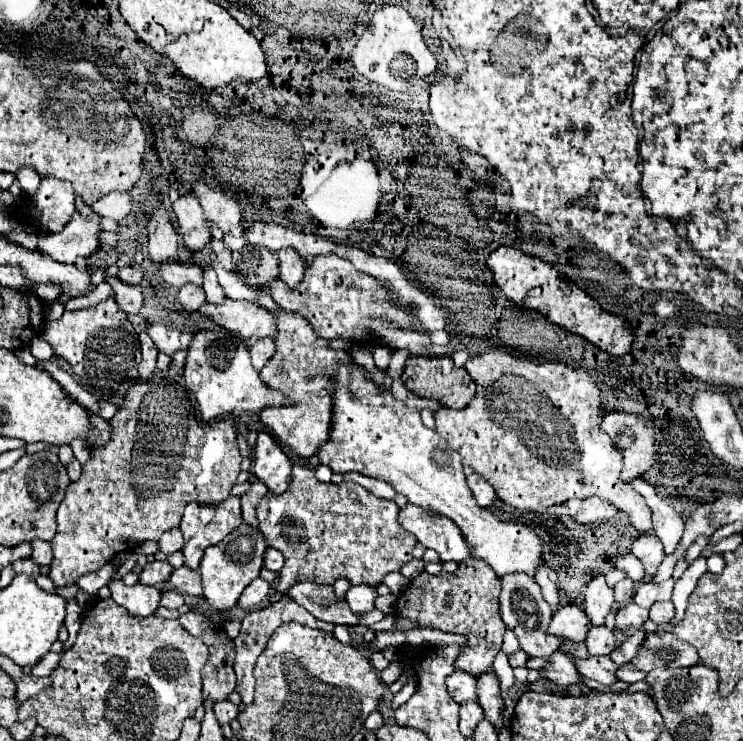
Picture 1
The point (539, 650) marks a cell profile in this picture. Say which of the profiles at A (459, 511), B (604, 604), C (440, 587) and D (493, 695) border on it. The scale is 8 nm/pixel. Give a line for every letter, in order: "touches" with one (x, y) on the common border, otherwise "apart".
A: touches (519, 572)
B: apart
C: touches (499, 605)
D: apart

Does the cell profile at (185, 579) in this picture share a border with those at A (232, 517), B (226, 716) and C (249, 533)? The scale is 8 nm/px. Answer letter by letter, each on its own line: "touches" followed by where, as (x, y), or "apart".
A: touches (191, 568)
B: apart
C: touches (201, 583)

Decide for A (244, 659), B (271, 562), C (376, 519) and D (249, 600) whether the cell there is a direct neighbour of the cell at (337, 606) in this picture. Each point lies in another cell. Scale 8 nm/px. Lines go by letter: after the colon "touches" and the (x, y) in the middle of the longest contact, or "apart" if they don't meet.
A: touches (308, 610)
B: apart
C: touches (309, 581)
D: apart

